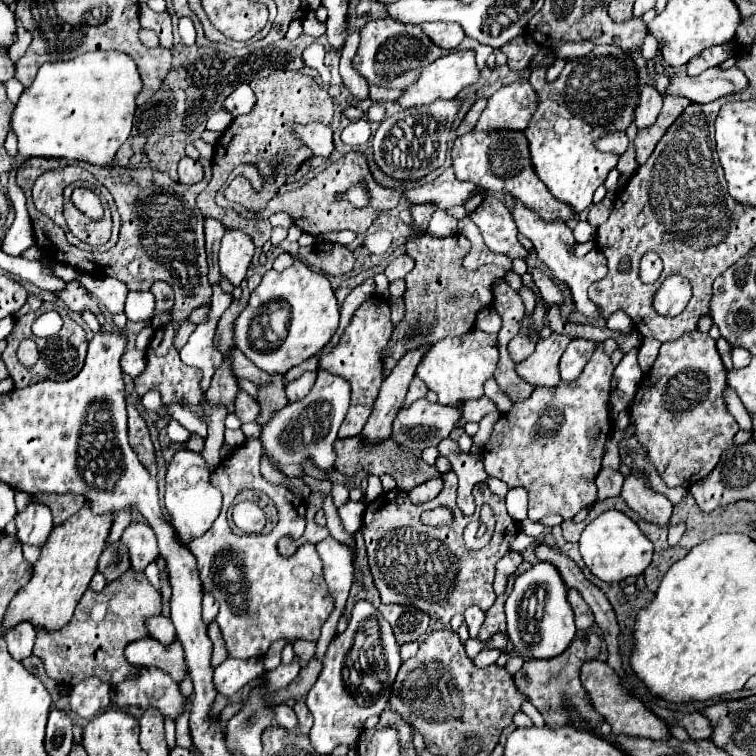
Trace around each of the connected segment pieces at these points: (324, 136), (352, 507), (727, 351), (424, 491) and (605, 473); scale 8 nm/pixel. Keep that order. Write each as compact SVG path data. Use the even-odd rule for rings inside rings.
M311 123L311 125L297 125L295 135L303 139L303 143L313 151L313 155L331 157L333 153L333 131L329 125Z
M347 501L345 505L339 507L339 515L341 515L341 521L345 525L345 529L349 533L355 533L359 531L361 527L361 521L363 521L363 511L365 511L365 505L359 501L359 503L353 503L353 501Z
M719 337L719 339L717 339L717 349L719 349L719 355L721 355L721 359L723 359L725 369L731 371L731 369L733 369L733 363L731 363L731 345L729 345L723 337Z
M437 475L437 477L429 479L427 483L411 489L409 497L411 497L413 503L427 503L427 501L435 499L441 493L441 489L443 489L443 479L441 479L441 475Z
M601 469L595 483L599 489L599 499L607 499L607 497L615 497L621 491L625 477L621 475L621 471L615 469Z

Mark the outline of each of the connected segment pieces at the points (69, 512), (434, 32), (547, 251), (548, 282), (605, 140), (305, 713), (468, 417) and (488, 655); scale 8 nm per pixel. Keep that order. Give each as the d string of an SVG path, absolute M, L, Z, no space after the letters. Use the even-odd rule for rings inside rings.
M41 493L41 495L35 495L35 499L45 503L51 509L53 525L61 525L63 521L73 517L85 505L83 497L75 497L75 495L69 495L69 493L57 495L57 497L51 497L51 493Z
M423 23L419 27L423 29L423 33L427 33L427 37L435 45L439 45L443 49L459 47L459 43L465 37L465 33L463 33L459 23Z
M513 199L513 209L511 209L513 221L519 229L521 235L525 235L527 239L533 241L537 257L547 265L547 269L553 273L555 279L567 283L567 287L571 289L575 307L579 313L583 313L585 317L599 317L599 307L587 297L587 289L589 289L589 281L599 281L605 275L605 257L603 253L595 247L595 251L587 253L583 259L573 255L573 247L575 247L575 237L573 231L567 227L567 223L555 219L555 221L545 221L543 217L539 217L539 213L535 213L533 209L525 209L525 205L521 201Z
M533 269L533 283L539 287L541 295L543 295L543 301L547 307L551 305L561 305L563 303L563 293L559 289L559 283L553 281L551 277L547 277L541 269Z
M607 133L607 135L599 137L599 139L601 141L597 141L595 147L599 151L605 151L605 153L615 153L617 157L621 157L627 151L627 145L629 145L627 133Z
M299 699L299 701L293 705L293 711L295 711L297 719L299 719L299 731L307 735L307 733L309 733L309 729L311 729L311 713L309 713L309 709L307 709L305 701L303 701L303 699Z
M483 395L483 397L479 397L479 399L471 399L471 401L465 403L465 407L463 407L463 417L461 417L461 419L463 419L465 423L467 423L467 421L479 423L485 415L495 410L495 403L486 395Z
M485 649L485 651L481 651L481 653L473 659L473 663L475 663L477 667L487 667L487 665L493 665L499 655L501 655L501 651L497 651L497 649Z

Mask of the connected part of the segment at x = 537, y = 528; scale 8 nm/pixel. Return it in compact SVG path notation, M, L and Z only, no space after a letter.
M525 519L523 523L519 523L519 529L521 529L525 535L529 535L529 537L539 537L539 535L545 531L545 525L535 523L535 521L531 521L531 519Z

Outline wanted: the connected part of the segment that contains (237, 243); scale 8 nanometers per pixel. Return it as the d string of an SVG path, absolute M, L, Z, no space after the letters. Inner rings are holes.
M229 229L223 235L221 247L219 247L219 269L221 269L221 275L233 287L239 287L239 283L245 279L253 251L255 251L255 245L245 233Z

